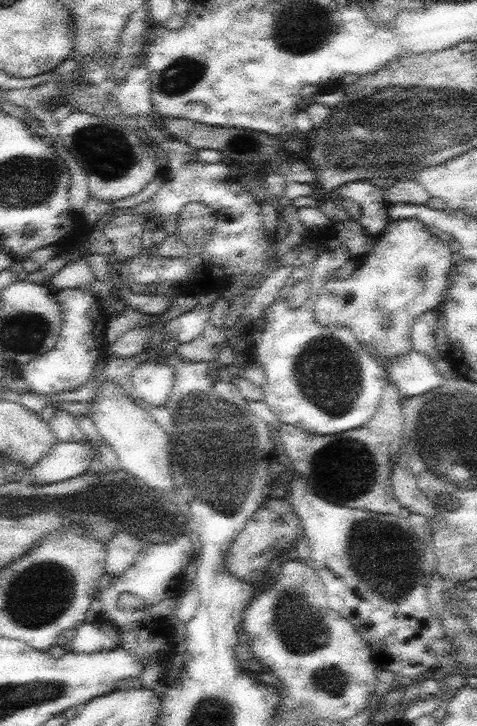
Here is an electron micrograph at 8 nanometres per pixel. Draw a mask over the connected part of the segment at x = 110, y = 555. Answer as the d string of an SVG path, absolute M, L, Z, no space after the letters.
M117 532L106 546L105 572L114 579L134 564L136 557L140 554L142 540L134 538L134 536L128 536L126 532L124 534L118 534Z

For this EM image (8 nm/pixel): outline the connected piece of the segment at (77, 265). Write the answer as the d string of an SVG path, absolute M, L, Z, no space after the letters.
M82 256L76 261L66 263L50 280L45 280L42 284L47 285L50 291L57 294L59 291L72 288L89 290L96 281L92 267L86 257Z

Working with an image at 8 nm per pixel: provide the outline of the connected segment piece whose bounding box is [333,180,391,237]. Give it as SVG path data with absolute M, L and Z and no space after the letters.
M356 180L340 186L334 193L339 199L348 199L360 206L362 215L360 225L367 233L378 237L391 222L388 217L387 203L384 199L384 189L374 186L366 180Z

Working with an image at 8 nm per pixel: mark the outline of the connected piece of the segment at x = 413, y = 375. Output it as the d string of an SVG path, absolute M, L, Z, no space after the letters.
M414 348L409 350L407 354L393 358L386 365L390 380L396 384L404 400L434 390L445 381L436 368L436 360L432 360L425 352L418 352Z

